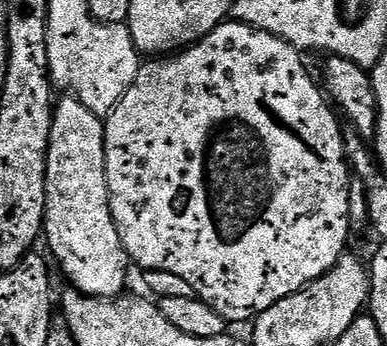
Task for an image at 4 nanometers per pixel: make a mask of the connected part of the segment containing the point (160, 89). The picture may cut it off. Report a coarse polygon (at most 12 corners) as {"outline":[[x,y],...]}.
{"outline":[[280,36],[140,63],[103,133],[130,263],[228,322],[351,236],[340,117]]}

